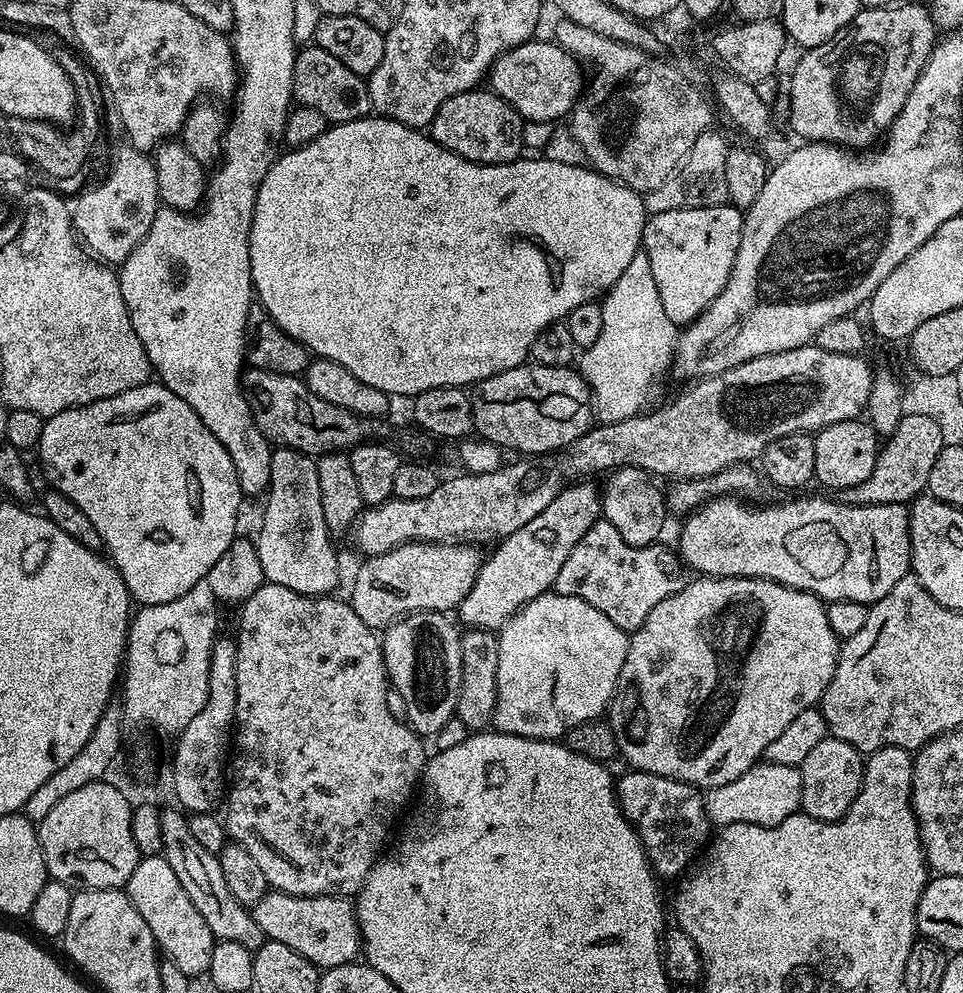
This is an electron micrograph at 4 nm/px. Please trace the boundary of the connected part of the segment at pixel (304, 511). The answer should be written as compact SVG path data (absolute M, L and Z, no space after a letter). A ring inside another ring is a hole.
M277 447L271 458L268 486L268 505L264 508L260 537L254 540L265 581L286 586L303 596L335 593L336 583L340 580L340 564L332 549L333 537L326 526L326 514L322 514L322 490L316 460L304 452ZM304 488L310 488L312 492L304 492Z

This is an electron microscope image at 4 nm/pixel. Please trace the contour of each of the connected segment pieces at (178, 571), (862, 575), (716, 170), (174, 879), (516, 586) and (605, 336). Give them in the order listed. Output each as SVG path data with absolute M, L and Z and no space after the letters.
M149 382L138 386L134 390L126 390L122 394L114 394L110 398L102 398L93 404L86 404L78 408L67 408L64 412L59 412L47 417L42 426L42 434L38 445L39 463L38 468L44 471L44 476L49 480L53 489L59 490L74 502L74 506L80 507L90 518L94 530L98 530L101 545L106 549L107 555L113 564L120 569L122 582L126 582L128 595L132 597L137 605L161 604L162 602L174 602L174 598L182 598L190 586L194 586L199 580L205 579L209 570L226 554L226 550L237 539L236 519L240 516L240 500L242 493L238 474L234 470L234 462L230 462L230 454L226 454L226 446L206 430L202 418L194 414L182 398L178 398L173 392L164 387L159 382Z
M720 494L700 505L699 508L687 513L683 517L684 525L680 528L680 548L678 556L685 565L693 568L693 573L700 576L753 576L763 580L778 580L780 583L797 588L803 592L812 592L819 596L821 601L831 602L845 600L846 602L858 602L869 606L881 600L904 576L909 575L912 566L912 543L910 542L910 518L909 509L903 504L846 504L839 499L823 500L820 496L812 496L809 500L792 500L780 508L780 528L784 531L784 537L780 540L780 560L776 560L776 512L772 508L747 508L739 504L739 499L728 494Z
M715 130L702 133L698 142L688 151L678 171L669 176L653 192L643 193L644 211L648 216L666 214L666 210L686 210L687 208L713 208L729 203L726 190L726 154L730 147Z
M163 855L141 858L134 874L130 874L126 891L138 914L146 918L146 926L150 926L154 934L157 949L167 960L174 962L182 974L203 977L210 966L214 937L194 902L190 902L190 894L182 890L182 882L178 882L178 874L174 874L170 862L166 862Z
M592 482L565 487L533 521L514 534L503 537L488 559L481 563L474 586L461 602L458 615L464 625L475 629L498 630L520 608L549 591L574 546L602 516L601 493Z
M643 250L638 251L634 258L630 258L626 270L622 270L618 282L614 282L611 290L602 297L602 334L598 334L594 346L583 349L578 356L578 371L592 392L592 411L599 423L622 422L637 415L645 407L644 399L647 398L656 376L669 371L672 358L676 355L677 335L677 325L666 318L662 298L658 298L658 286L654 283L654 274L650 270L650 258L646 258Z

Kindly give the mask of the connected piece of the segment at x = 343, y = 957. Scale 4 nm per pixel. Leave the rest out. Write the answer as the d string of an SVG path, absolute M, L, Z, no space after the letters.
M269 890L258 903L251 905L250 911L254 922L262 926L265 937L274 942L286 942L290 950L298 950L310 963L323 970L353 963L361 955L360 927L356 925L356 914L351 903L343 900L340 894L322 896L291 896L285 892Z

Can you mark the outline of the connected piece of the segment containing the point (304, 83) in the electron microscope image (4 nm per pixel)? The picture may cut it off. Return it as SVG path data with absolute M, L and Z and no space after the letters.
M315 46L301 47L296 53L292 94L297 105L305 104L310 110L318 110L329 125L361 120L373 111L367 79L342 66L334 54L326 54L326 50Z

